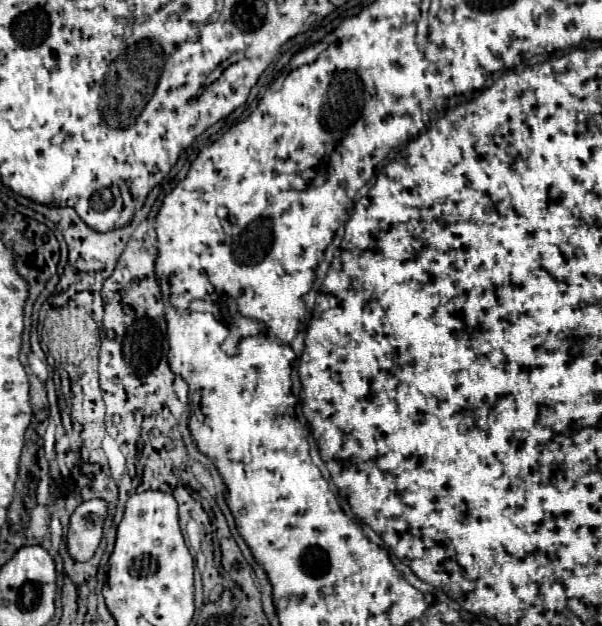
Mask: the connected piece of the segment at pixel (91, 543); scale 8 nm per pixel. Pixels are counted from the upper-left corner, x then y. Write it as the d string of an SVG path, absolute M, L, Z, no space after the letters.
M87 500L75 508L67 532L67 548L75 562L87 562L93 558L103 530L103 518L107 516L107 504L103 500Z

